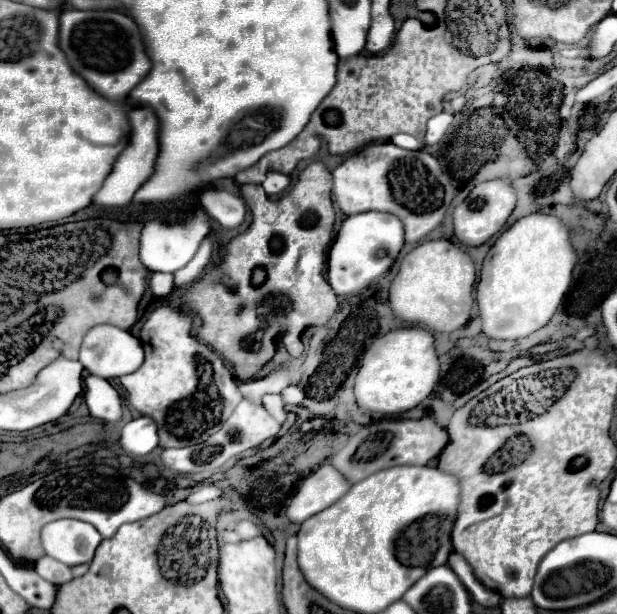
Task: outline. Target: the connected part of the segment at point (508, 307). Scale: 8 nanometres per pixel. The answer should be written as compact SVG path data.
M536 212L514 222L506 232L496 238L482 262L480 282L476 286L476 304L482 320L482 334L494 340L518 340L540 330L560 308L566 292L570 290L574 264L576 252L570 244L568 228L558 218Z

